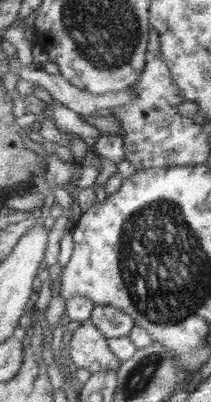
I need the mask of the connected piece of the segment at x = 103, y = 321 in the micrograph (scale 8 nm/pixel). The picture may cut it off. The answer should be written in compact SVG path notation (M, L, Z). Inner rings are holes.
M96 305L89 322L94 323L107 338L122 338L132 332L137 321L114 306Z

